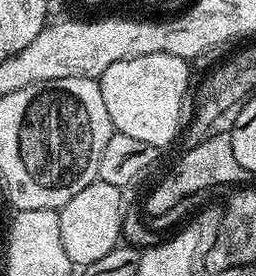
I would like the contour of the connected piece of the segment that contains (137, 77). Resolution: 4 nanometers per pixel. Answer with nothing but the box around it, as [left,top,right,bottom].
[100,54,192,148]

